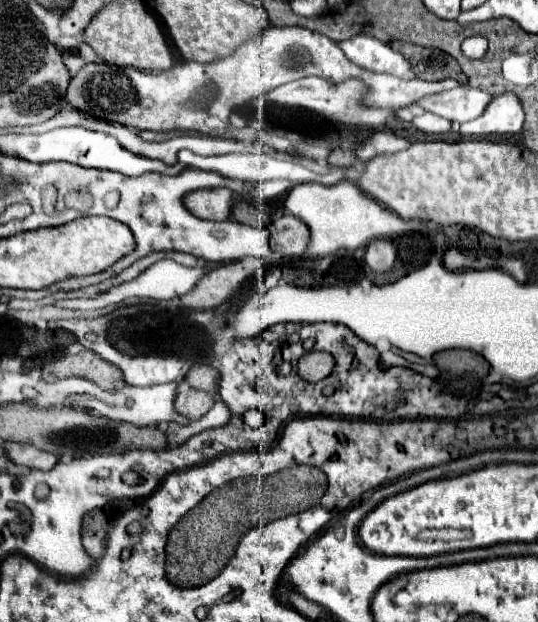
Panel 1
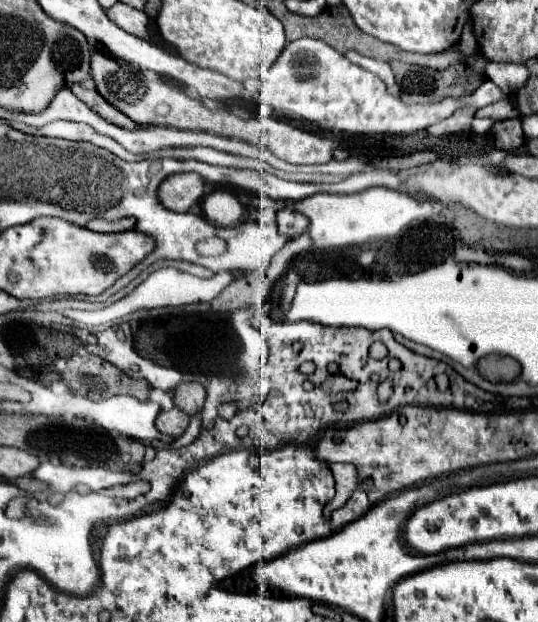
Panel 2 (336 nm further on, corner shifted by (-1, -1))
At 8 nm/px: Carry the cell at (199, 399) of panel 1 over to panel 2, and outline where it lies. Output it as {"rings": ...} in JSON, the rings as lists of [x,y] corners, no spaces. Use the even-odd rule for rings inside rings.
{"rings":[[[174,407],[170,411],[160,411],[160,415],[156,417],[156,429],[164,435],[178,437],[188,427],[188,421],[190,421],[190,417]]]}

